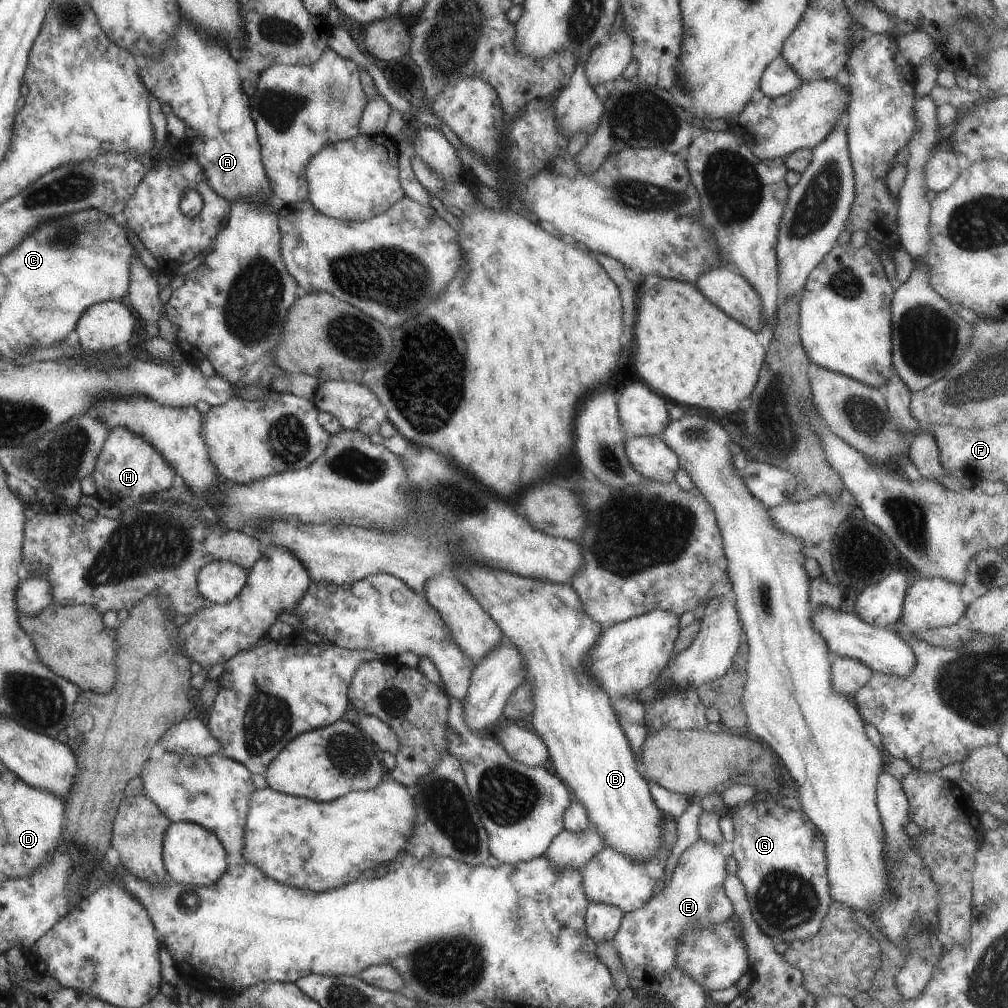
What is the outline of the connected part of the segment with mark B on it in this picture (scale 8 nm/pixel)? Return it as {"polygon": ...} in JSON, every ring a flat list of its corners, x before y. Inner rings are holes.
{"polygon":[[457,564,450,574,493,620,502,633,502,643,511,644,521,654,525,668,524,681,531,686,531,728,547,748,555,774,564,781,574,800,587,812,587,820,592,828,599,832,599,836,603,836,605,846,615,848,633,860,647,860,655,848,659,848,659,822,663,813,651,799,648,782,636,770,632,751,609,702,610,697,599,688,587,670,587,656,591,656,595,640,599,640,606,628,585,616,583,604,569,584,515,576,477,564]]}

